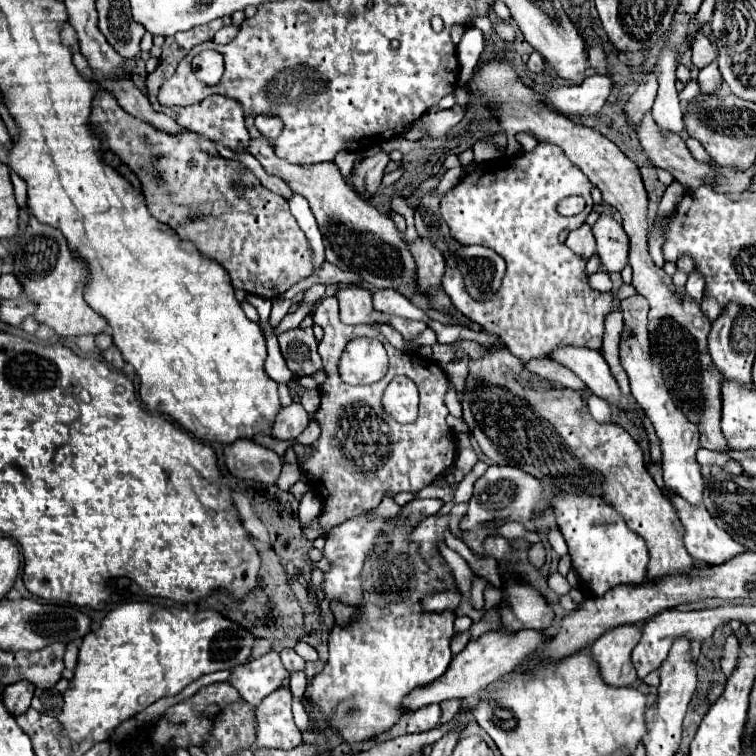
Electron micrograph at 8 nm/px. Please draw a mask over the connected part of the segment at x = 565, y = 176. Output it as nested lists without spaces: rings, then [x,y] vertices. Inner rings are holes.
[[[538,143],[538,147],[530,153],[500,157],[478,165],[474,173],[464,175],[460,183],[440,201],[440,215],[448,223],[450,235],[458,243],[490,247],[506,261],[506,275],[500,293],[496,293],[490,301],[476,301],[468,295],[461,273],[456,267],[456,260],[446,261],[443,290],[464,317],[480,323],[486,331],[496,333],[500,341],[506,343],[510,353],[520,357],[522,361],[528,361],[532,357],[546,357],[548,351],[556,345],[580,345],[590,349],[602,347],[604,317],[614,309],[614,297],[612,293],[594,291],[588,285],[588,277],[584,273],[586,261],[558,241],[558,235],[562,231],[578,229],[586,221],[588,213],[592,211],[592,187],[592,181],[564,155],[558,145]],[[570,195],[582,195],[586,199],[586,207],[574,217],[562,217],[556,207],[564,197]]]

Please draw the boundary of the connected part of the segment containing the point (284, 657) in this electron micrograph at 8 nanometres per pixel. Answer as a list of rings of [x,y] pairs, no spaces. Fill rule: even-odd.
[[[285,648],[280,652],[282,663],[288,672],[298,672],[305,668],[305,661],[295,652],[294,648]]]

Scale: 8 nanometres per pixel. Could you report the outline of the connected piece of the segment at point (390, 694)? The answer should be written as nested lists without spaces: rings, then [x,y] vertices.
[[[414,499],[390,519],[362,571],[362,617],[350,627],[334,627],[330,631],[330,659],[306,687],[304,697],[314,703],[350,747],[390,731],[406,713],[406,695],[416,687],[440,679],[452,661],[450,637],[454,635],[454,613],[424,613],[420,607],[422,595],[452,585],[452,577],[446,573],[450,569],[440,559],[424,563],[418,547],[408,539],[410,529],[424,517],[436,515],[442,505],[440,499]]]

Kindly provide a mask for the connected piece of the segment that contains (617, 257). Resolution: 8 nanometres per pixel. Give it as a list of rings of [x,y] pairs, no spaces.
[[[602,215],[594,227],[596,237],[596,253],[602,259],[606,273],[618,273],[628,263],[628,237],[618,221]]]

